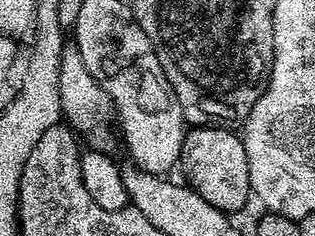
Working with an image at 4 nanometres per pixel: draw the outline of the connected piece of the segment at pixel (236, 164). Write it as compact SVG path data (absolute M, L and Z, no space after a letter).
M215 125L190 128L183 139L179 162L179 169L185 172L184 180L189 188L207 199L211 207L226 215L234 215L251 201L245 142L233 132L232 128Z

